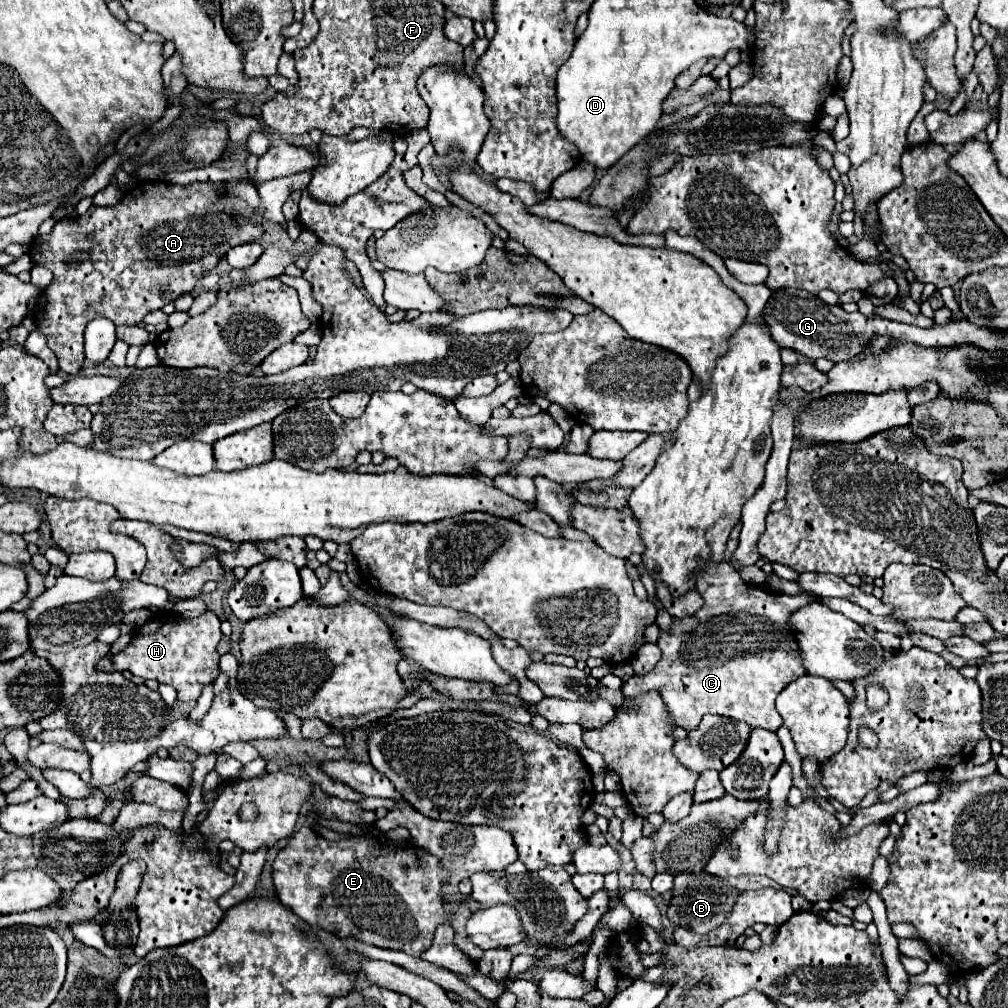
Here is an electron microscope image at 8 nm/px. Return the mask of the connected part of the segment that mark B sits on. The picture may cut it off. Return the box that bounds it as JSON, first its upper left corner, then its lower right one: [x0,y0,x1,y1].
[666,871,740,935]

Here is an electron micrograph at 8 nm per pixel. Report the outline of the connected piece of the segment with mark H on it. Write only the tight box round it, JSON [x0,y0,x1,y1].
[96,611,220,703]

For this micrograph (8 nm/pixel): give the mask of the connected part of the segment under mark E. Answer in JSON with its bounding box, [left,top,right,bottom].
[272,827,484,961]

